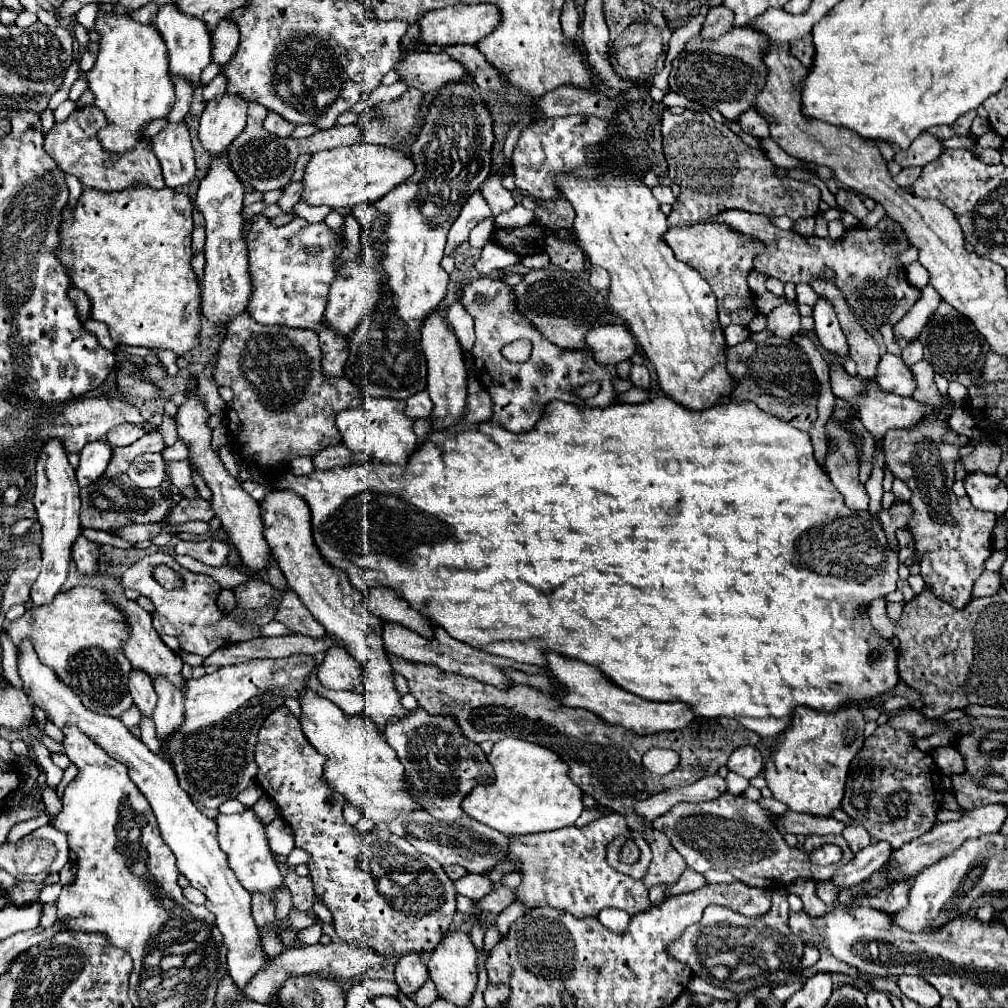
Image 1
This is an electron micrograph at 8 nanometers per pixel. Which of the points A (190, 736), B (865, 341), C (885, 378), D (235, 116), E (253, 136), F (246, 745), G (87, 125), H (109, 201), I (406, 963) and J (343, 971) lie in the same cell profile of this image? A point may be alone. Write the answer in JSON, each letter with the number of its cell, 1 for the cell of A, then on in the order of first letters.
{"A":1,"B":2,"C":3,"D":4,"E":5,"F":1,"G":6,"H":7,"I":8,"J":9}

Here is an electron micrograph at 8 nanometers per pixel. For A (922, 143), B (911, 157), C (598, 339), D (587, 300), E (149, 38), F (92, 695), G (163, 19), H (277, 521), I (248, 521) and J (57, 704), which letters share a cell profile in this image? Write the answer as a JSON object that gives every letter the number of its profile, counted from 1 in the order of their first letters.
{"A":1,"B":1,"C":2,"D":3,"E":4,"F":5,"G":6,"H":7,"I":8,"J":9}

